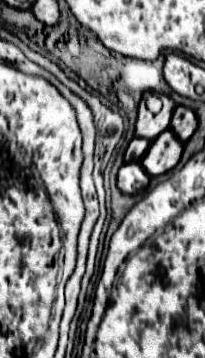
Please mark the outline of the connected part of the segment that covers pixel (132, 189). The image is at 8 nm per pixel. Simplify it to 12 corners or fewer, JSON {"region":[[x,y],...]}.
{"region":[[139,163],[119,169],[117,187],[125,195],[145,193],[149,175]]}

